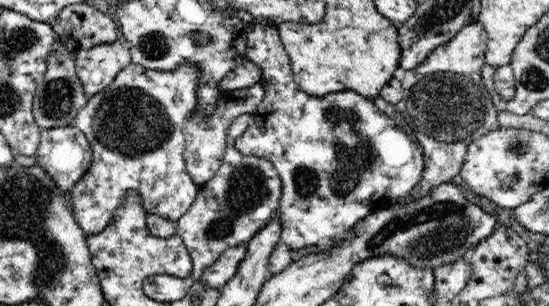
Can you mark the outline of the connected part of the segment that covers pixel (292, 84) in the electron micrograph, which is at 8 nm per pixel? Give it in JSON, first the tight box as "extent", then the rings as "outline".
{"extent":[237,22,426,250],"outline":[[[252,22],[248,32],[246,59],[254,61],[262,71],[265,95],[252,113],[254,124],[240,135],[237,147],[243,156],[258,156],[270,160],[282,180],[279,213],[282,225],[280,241],[292,250],[323,244],[349,233],[371,213],[397,204],[411,190],[417,188],[426,175],[426,155],[419,143],[393,123],[379,110],[374,100],[353,90],[328,93],[316,98],[299,89],[292,75],[290,57],[282,44],[279,32],[263,24]]]}

